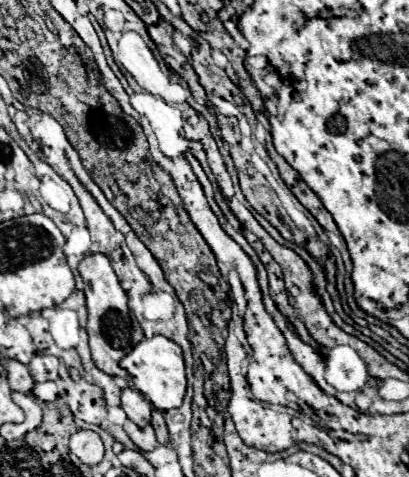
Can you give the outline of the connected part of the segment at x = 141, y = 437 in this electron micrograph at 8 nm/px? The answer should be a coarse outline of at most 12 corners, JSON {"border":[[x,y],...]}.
{"border":[[132,420],[124,422],[124,430],[140,450],[158,446],[150,424],[140,428]]}

